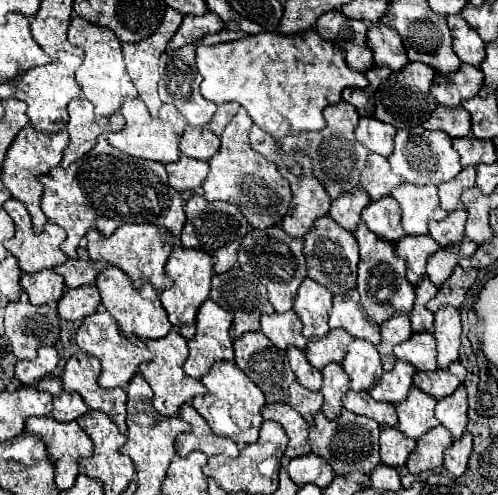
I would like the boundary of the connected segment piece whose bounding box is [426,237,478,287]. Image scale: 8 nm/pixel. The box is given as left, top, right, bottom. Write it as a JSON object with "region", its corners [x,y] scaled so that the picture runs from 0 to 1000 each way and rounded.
{"region":[[[940,479],[924,495],[908,499],[888,499],[880,511],[871,511],[855,535],[859,560],[876,580],[888,580],[888,572],[908,556],[912,539],[924,531],[928,519],[948,519],[956,511],[960,495],[948,491]]]}

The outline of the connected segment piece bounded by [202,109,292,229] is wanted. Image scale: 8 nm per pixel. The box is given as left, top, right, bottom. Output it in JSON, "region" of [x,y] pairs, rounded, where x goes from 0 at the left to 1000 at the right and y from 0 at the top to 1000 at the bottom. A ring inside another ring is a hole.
{"region":[[[482,220],[478,232],[454,253],[442,277],[446,281],[442,309],[430,313],[426,325],[418,329],[422,349],[414,358],[414,370],[406,374],[406,386],[410,398],[422,406],[442,402],[470,410],[510,463],[530,463],[558,455],[566,446],[566,438],[582,426],[586,394],[582,394],[582,370],[574,370],[574,362],[562,354],[558,333],[538,325],[530,313],[522,313],[502,297],[498,269],[506,253],[510,248],[490,220]]]}

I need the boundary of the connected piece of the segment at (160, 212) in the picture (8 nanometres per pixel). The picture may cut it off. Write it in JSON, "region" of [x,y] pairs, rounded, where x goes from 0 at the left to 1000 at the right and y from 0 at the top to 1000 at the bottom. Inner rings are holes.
{"region":[[[201,273],[193,297],[137,341],[108,337],[108,345],[80,358],[80,366],[88,374],[84,426],[96,446],[120,455],[137,471],[129,487],[129,511],[137,519],[157,519],[157,491],[185,459],[217,479],[249,451],[317,451],[349,475],[361,475],[373,451],[369,406],[361,390],[341,378],[329,333],[273,321],[229,301],[213,273]]]}

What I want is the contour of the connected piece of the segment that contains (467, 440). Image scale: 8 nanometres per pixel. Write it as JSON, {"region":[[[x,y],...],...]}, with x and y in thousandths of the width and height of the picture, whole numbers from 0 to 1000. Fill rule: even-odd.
{"region":[[[932,875],[928,887],[912,891],[908,903],[896,911],[892,919],[892,943],[896,952],[920,968],[932,960],[936,943],[940,943],[940,927],[944,927],[944,911],[948,911],[948,879]]]}

